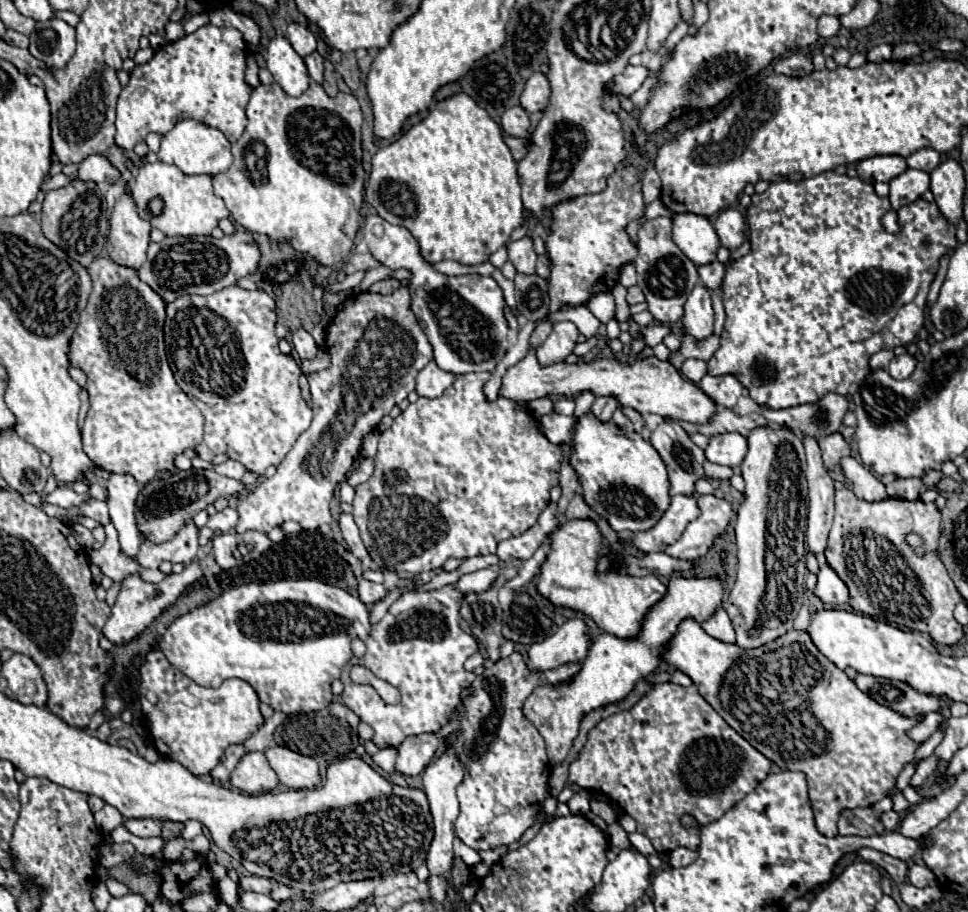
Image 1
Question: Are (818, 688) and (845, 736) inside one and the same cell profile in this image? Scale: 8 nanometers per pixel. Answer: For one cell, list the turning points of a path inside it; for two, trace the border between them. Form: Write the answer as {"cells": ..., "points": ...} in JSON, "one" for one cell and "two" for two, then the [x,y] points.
{"cells":"one","points":[[833,714]]}

